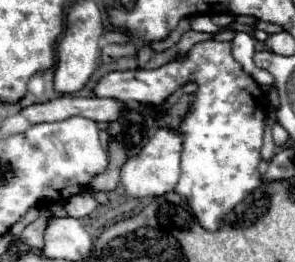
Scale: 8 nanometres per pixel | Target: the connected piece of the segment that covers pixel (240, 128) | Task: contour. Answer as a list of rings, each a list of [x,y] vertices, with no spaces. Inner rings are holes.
[[[207,40],[195,44],[183,62],[169,62],[157,70],[135,68],[125,72],[107,72],[95,84],[93,94],[97,98],[135,100],[159,106],[189,78],[197,80],[199,88],[189,116],[181,122],[185,144],[181,152],[181,178],[175,192],[189,202],[203,228],[215,230],[217,222],[261,184],[257,166],[261,162],[263,120],[269,106],[265,94],[261,98],[261,88],[253,76],[233,60],[231,44]]]

